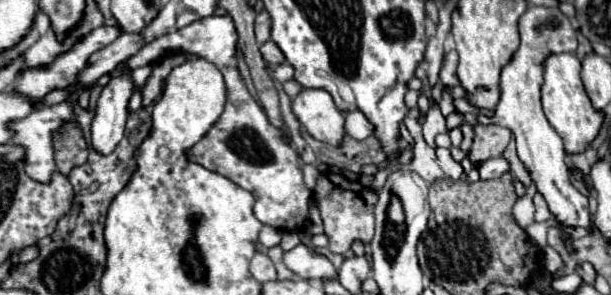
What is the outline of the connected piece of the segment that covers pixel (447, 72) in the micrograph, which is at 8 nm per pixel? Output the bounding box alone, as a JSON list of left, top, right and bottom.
[441,50,459,86]

